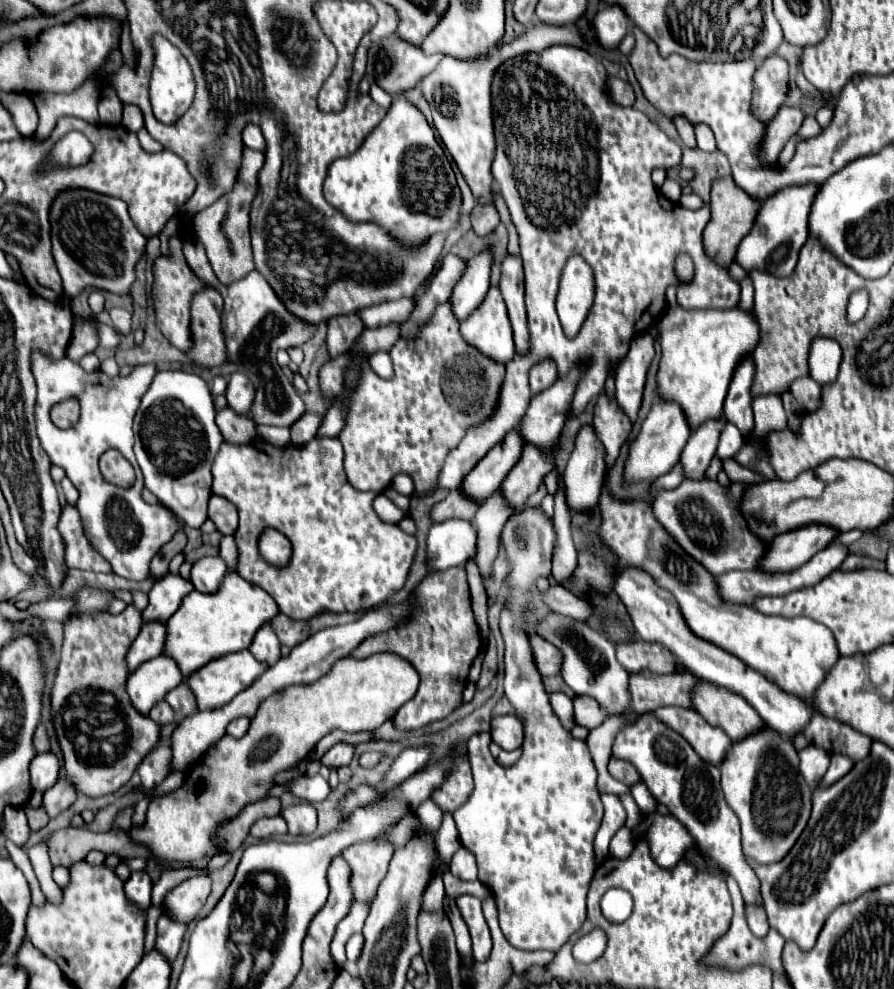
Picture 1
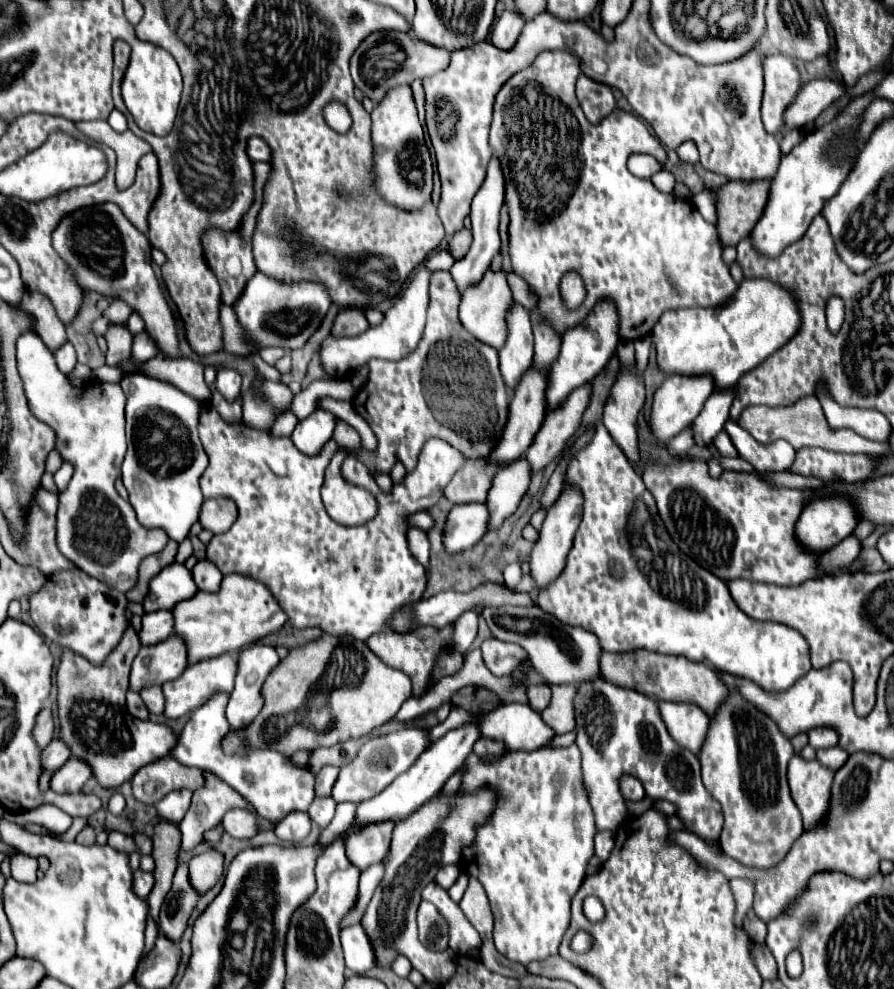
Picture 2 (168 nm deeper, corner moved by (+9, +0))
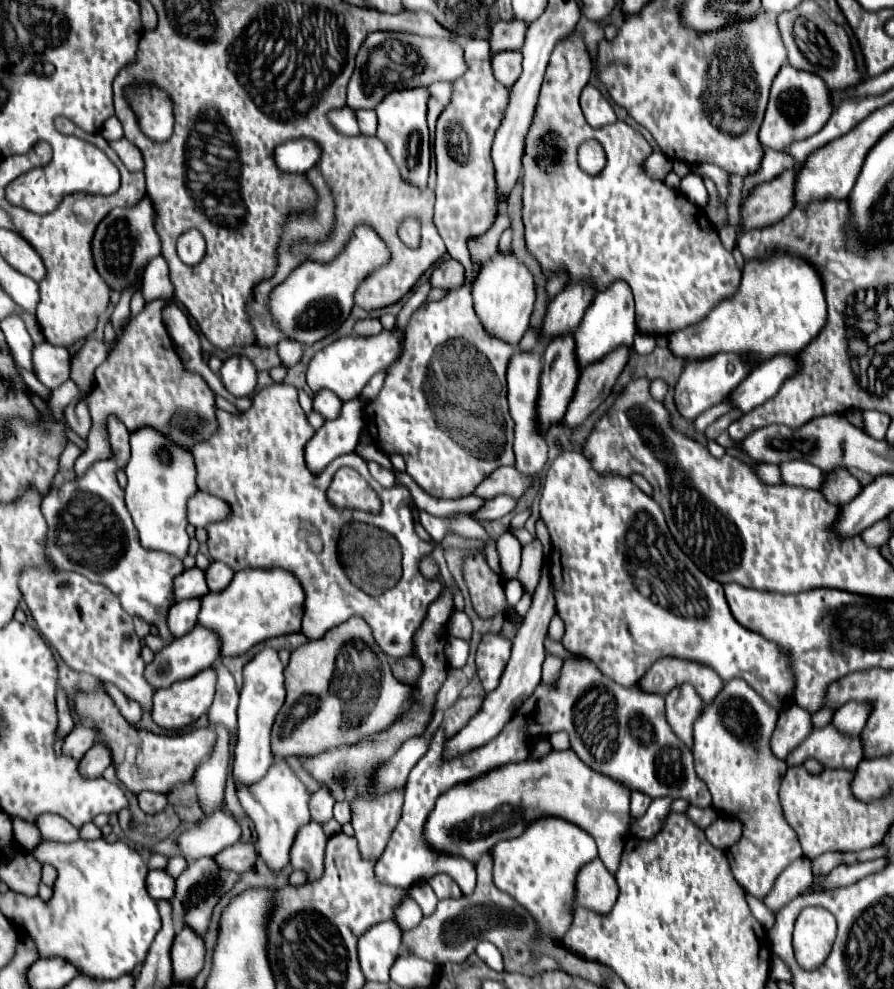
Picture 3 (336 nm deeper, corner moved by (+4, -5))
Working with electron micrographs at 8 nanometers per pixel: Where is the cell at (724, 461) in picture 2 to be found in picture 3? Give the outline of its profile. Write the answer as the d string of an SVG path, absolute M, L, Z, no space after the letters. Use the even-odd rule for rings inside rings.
M760 464L760 466L756 466L756 470L758 470L758 476L760 476L764 482L782 484L782 476L780 476L778 466L774 466L774 464Z

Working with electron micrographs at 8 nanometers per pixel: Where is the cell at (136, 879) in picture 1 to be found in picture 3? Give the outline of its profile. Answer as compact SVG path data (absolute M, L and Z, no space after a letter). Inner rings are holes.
M150 870L146 878L148 894L154 900L172 900L174 898L174 878L166 870Z

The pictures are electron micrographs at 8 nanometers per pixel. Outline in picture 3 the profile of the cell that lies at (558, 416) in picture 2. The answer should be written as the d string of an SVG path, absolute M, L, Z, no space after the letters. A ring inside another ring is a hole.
M622 346L622 350L614 350L610 358L602 358L602 362L592 362L590 366L586 366L586 370L582 370L574 400L570 402L568 412L564 416L566 424L578 426L594 412L594 408L598 408L598 404L610 394L610 388L620 376L628 358L630 358L630 348Z

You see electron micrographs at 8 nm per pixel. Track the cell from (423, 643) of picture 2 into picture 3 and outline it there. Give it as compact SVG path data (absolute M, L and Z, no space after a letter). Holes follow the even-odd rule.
M406 656L406 658L400 658L400 660L392 660L392 672L402 682L414 682L420 676L422 666L418 664L416 658Z

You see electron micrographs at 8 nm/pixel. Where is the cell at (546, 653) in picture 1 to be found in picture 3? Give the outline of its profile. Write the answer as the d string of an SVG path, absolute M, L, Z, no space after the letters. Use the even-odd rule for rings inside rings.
M486 634L476 652L476 674L486 692L492 692L510 658L510 640L502 634Z

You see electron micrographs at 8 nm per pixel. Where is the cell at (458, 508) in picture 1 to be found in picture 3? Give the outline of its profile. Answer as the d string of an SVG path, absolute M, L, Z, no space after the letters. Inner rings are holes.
M498 468L494 470L494 474L490 474L478 488L476 488L476 496L480 498L494 498L496 494L510 494L514 498L522 498L530 486L534 484L534 478L522 478L522 474L518 474L516 468Z

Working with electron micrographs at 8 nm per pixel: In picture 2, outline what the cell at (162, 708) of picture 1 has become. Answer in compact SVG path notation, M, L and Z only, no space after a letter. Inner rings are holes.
M127 691L127 709L137 719L149 719L149 709L145 709L145 703L141 697L137 697L135 691Z

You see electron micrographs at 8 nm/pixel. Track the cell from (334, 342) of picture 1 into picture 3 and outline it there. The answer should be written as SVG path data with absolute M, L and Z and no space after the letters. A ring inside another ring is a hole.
M378 318L360 320L360 322L356 322L356 326L354 326L354 332L356 332L358 336L374 336L374 334L380 334L382 330L384 330L384 328L382 328L382 324L380 324Z

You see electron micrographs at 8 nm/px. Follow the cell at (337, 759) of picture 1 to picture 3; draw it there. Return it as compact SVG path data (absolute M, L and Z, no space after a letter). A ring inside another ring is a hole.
M320 788L310 796L310 818L318 824L326 824L328 820L332 820L332 806L332 794L326 788Z

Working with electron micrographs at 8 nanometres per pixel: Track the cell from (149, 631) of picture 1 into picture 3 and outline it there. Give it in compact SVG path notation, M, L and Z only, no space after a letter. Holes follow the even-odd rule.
M182 600L182 602L176 602L172 608L170 608L170 614L168 614L168 626L170 626L170 632L180 638L184 636L186 632L190 632L196 622L198 622L198 602L200 600Z

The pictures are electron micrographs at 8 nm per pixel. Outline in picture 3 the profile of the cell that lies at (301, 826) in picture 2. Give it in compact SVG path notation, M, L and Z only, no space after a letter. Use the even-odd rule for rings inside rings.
M316 822L302 826L296 836L296 842L290 850L292 866L294 870L302 870L306 874L306 882L316 882L318 878L322 878L326 840L328 836Z

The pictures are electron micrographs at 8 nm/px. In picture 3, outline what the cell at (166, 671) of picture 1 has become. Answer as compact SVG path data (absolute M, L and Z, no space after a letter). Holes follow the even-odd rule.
M194 626L188 634L184 634L182 638L174 640L172 644L168 644L162 652L158 652L154 656L154 662L146 666L146 680L150 682L150 686L154 688L168 688L178 680L188 680L194 674L198 674L204 668L210 668L214 662L220 660L218 654L218 634L214 634L214 630L204 630L202 626Z

